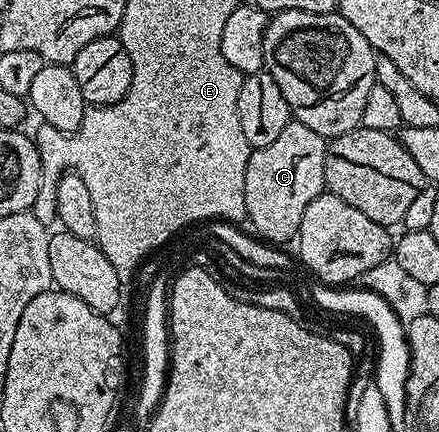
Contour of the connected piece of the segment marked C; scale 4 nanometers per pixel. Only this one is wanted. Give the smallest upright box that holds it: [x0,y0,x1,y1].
[245,119,328,243]

